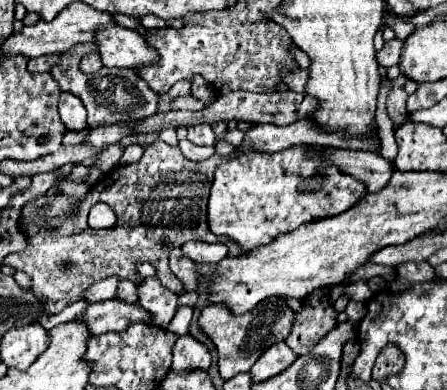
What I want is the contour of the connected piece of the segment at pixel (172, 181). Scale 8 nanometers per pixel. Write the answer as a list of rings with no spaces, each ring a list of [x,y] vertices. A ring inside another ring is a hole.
[[[294,121],[292,125],[286,127],[276,127],[276,125],[256,125],[248,131],[248,135],[244,135],[244,141],[240,143],[240,147],[236,147],[234,153],[222,157],[222,155],[212,155],[208,161],[188,161],[182,151],[178,147],[172,147],[164,141],[156,141],[152,145],[148,145],[144,149],[144,155],[126,167],[116,167],[110,171],[110,177],[102,179],[100,183],[96,183],[86,197],[76,199],[64,193],[58,193],[52,197],[42,195],[34,201],[28,201],[22,207],[20,219],[18,219],[18,229],[26,235],[28,239],[28,247],[32,247],[32,237],[36,237],[40,231],[44,231],[44,309],[46,313],[60,313],[64,307],[68,307],[70,303],[78,301],[78,297],[84,293],[86,287],[90,287],[92,283],[98,283],[102,279],[108,277],[118,277],[118,279],[136,279],[136,265],[140,263],[150,263],[158,269],[158,279],[162,285],[166,285],[168,289],[172,289],[174,293],[180,293],[184,287],[182,283],[170,275],[168,269],[168,253],[164,253],[164,245],[162,239],[170,239],[170,243],[174,247],[182,247],[186,241],[206,241],[206,243],[224,243],[224,239],[212,235],[212,231],[206,225],[206,187],[212,185],[212,177],[214,177],[214,169],[222,163],[228,161],[232,157],[238,157],[240,153],[248,153],[248,151],[262,151],[262,153],[274,153],[274,151],[284,151],[288,147],[294,145],[308,145],[308,143],[318,143],[322,141],[324,145],[332,145],[332,147],[348,147],[348,149],[364,149],[364,151],[380,151],[380,143],[378,141],[344,141],[344,137],[340,137],[340,133],[320,133],[320,129],[312,129],[312,125],[304,125],[304,121]],[[96,203],[106,203],[118,217],[118,223],[114,229],[90,229],[86,219],[88,219],[88,211],[92,205]]]

